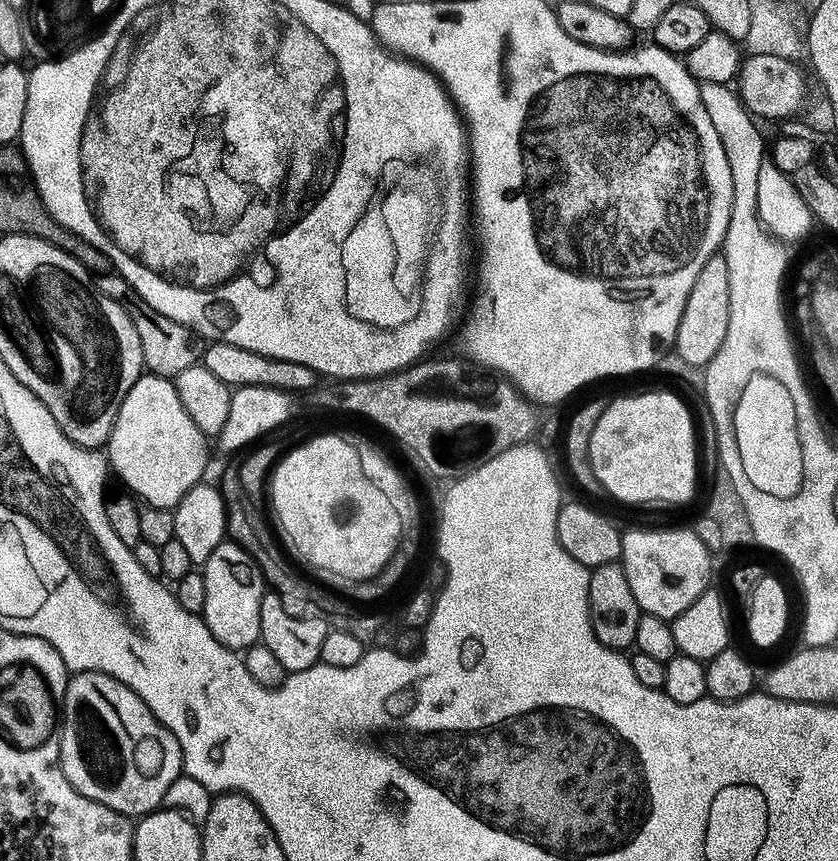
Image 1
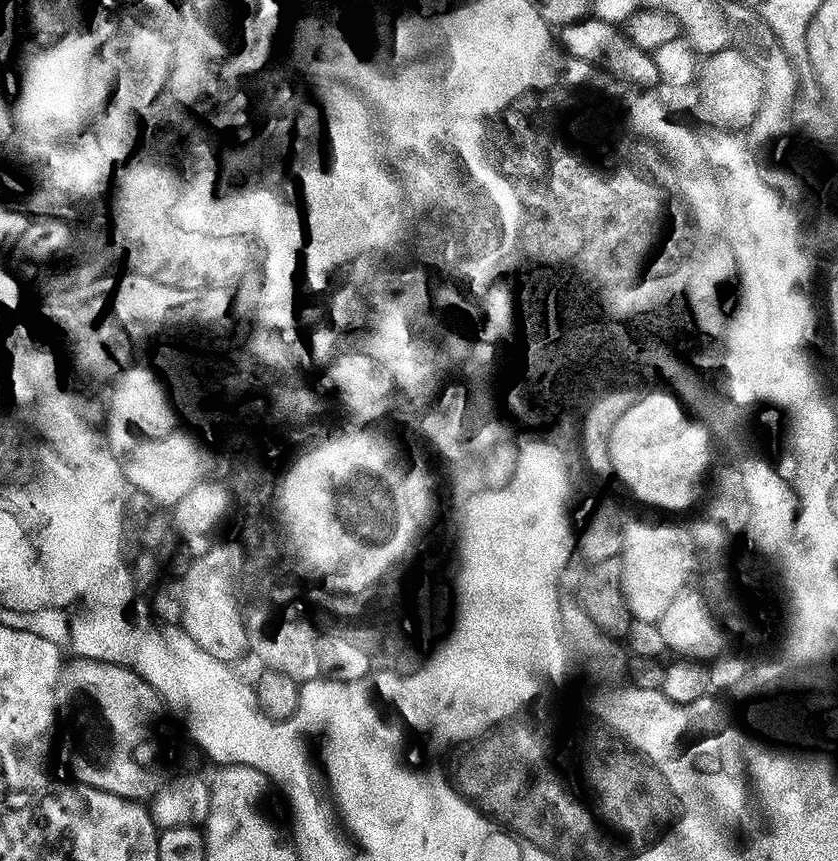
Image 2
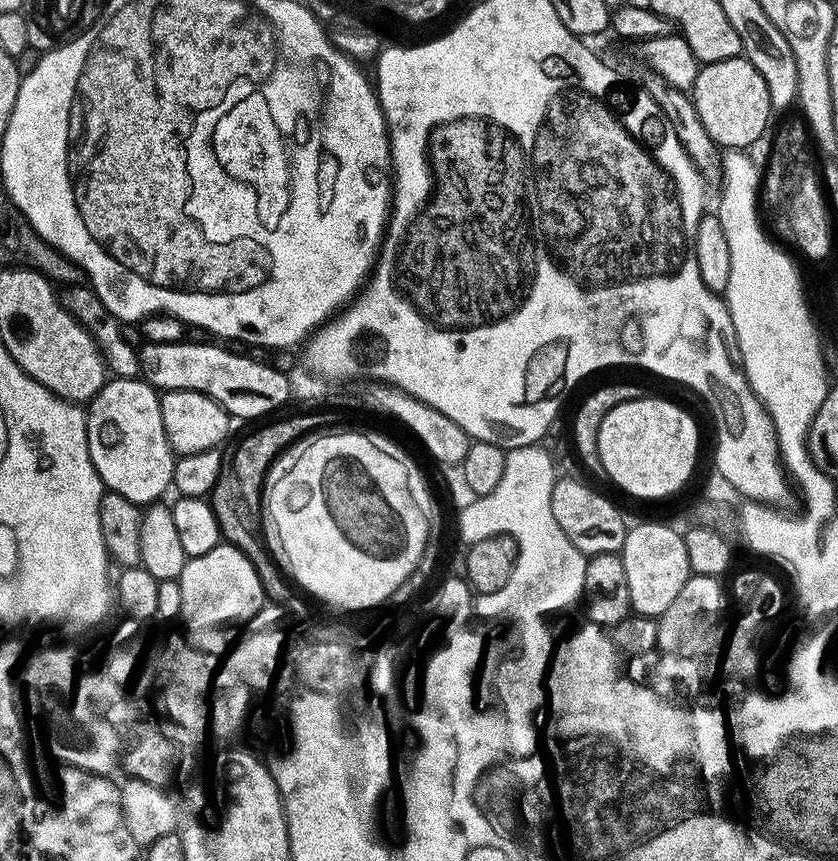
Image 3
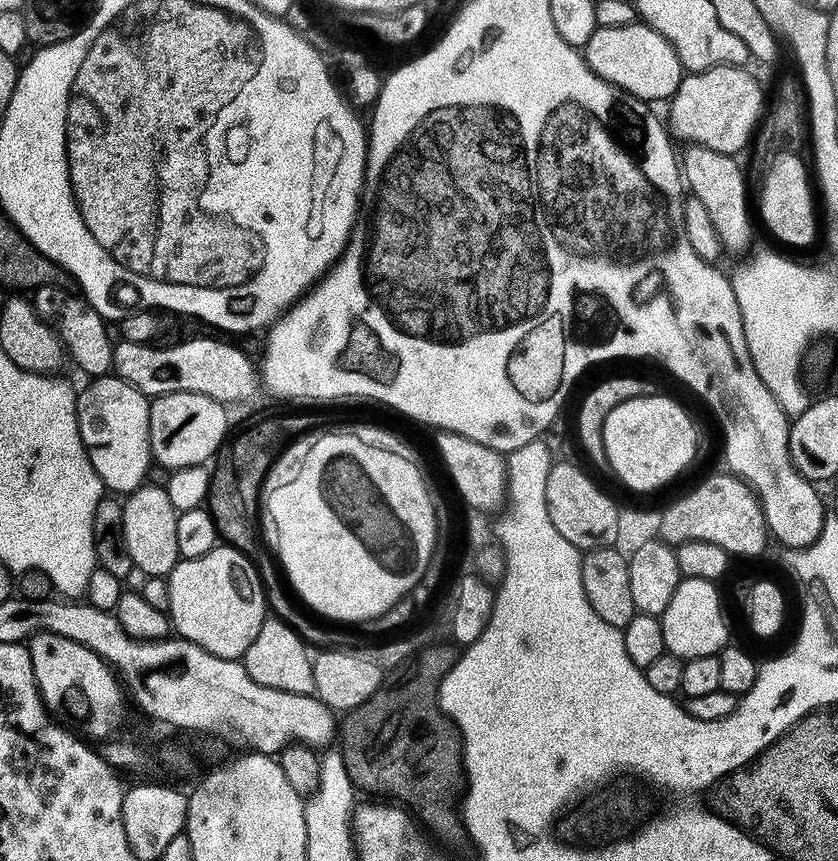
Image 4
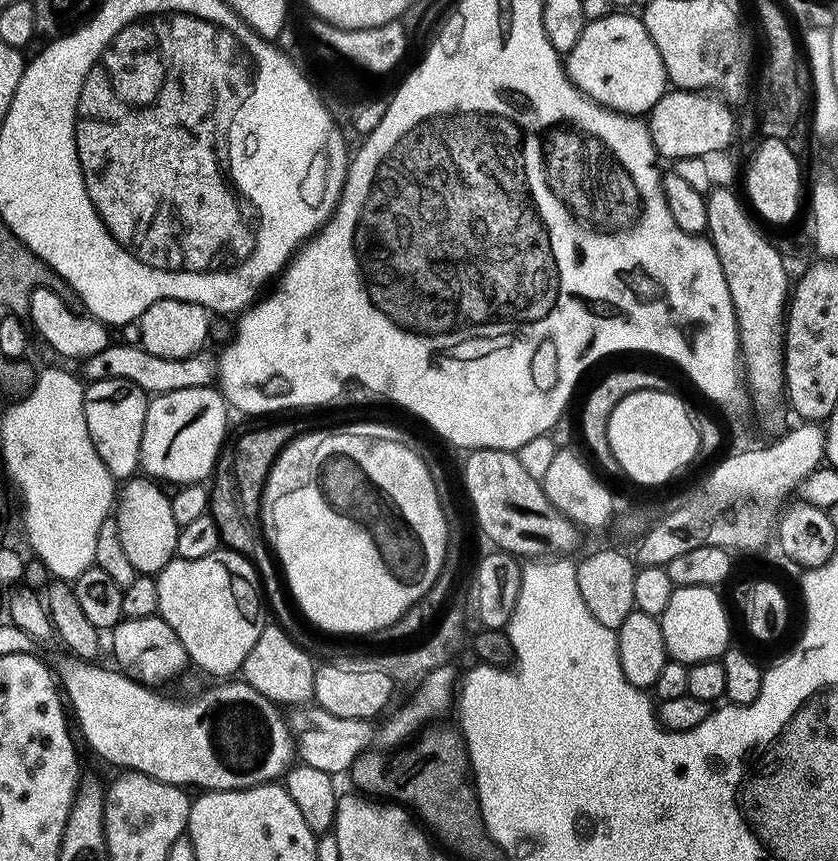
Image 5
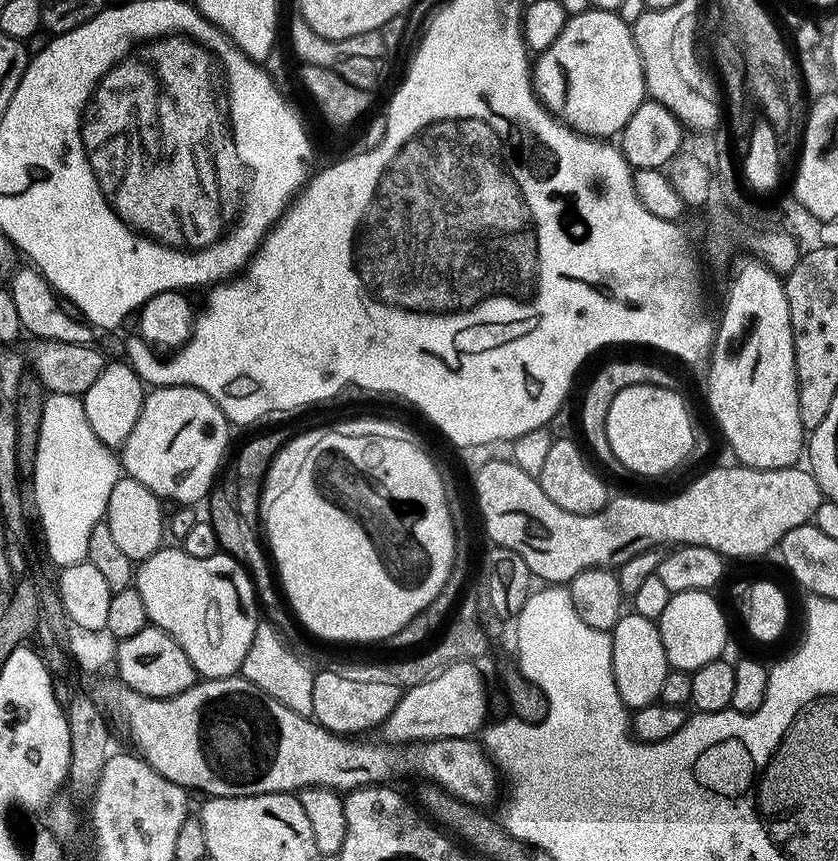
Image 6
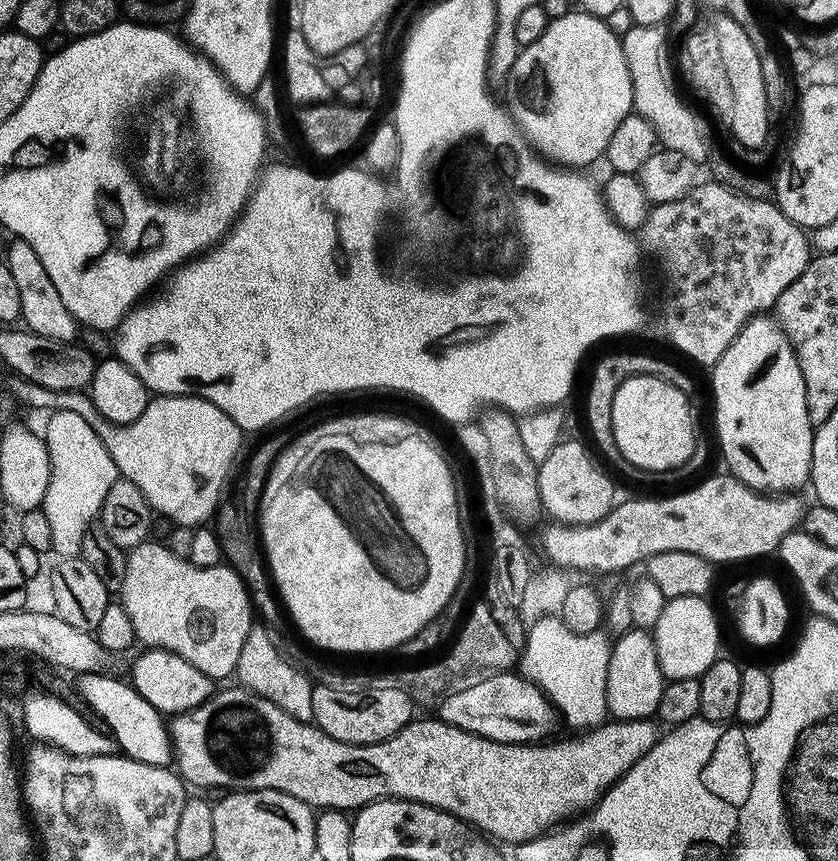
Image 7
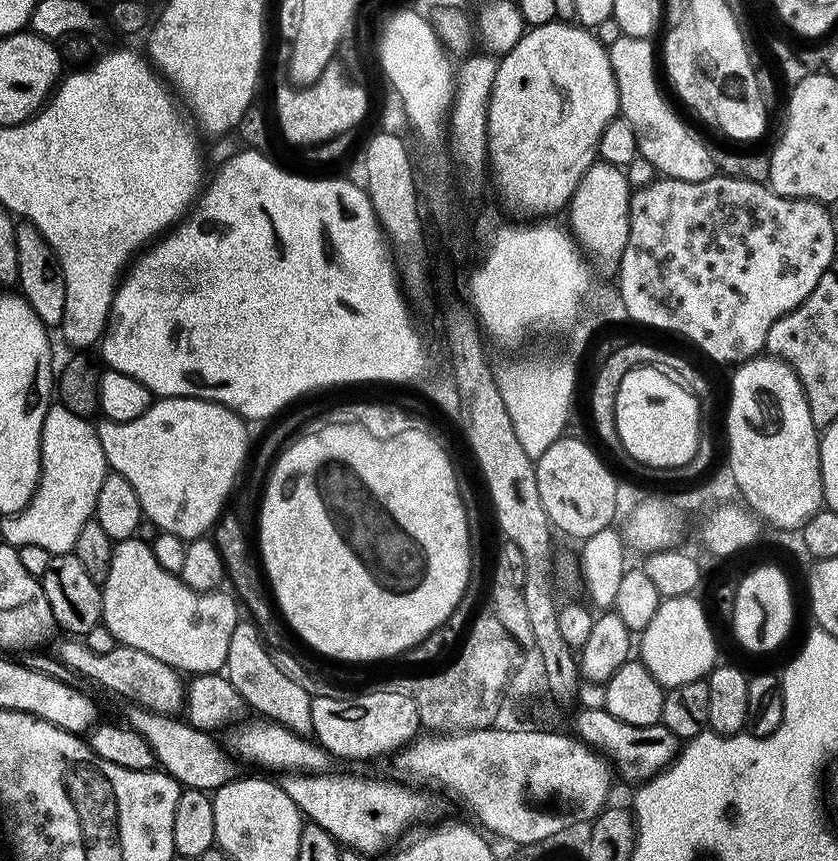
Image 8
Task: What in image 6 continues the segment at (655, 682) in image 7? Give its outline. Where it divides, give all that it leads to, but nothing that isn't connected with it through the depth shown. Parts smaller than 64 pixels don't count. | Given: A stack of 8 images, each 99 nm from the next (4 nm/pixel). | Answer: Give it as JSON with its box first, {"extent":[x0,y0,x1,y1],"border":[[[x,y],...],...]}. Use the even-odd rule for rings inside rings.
{"extent":[610,610,670,710],"border":[[[628,610],[621,615],[610,635],[614,686],[618,686],[618,694],[624,705],[629,710],[635,710],[657,703],[662,694],[662,682],[666,682],[666,674],[670,671],[659,623],[650,618],[642,618],[642,614],[635,610]]]}

